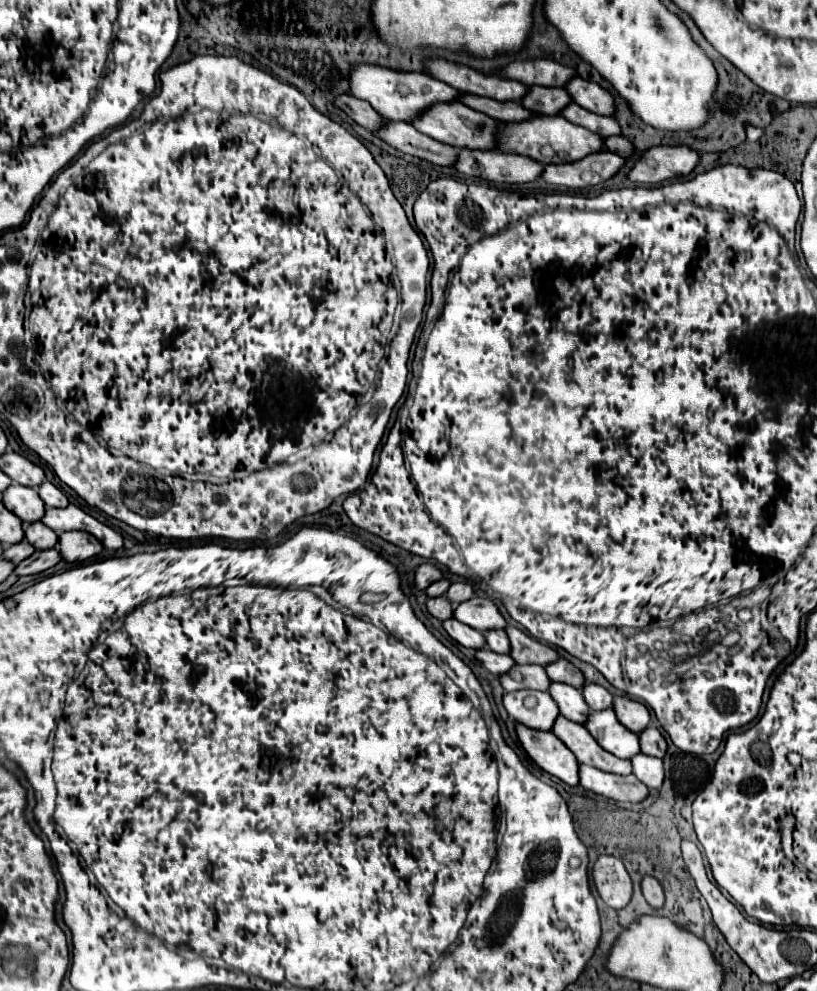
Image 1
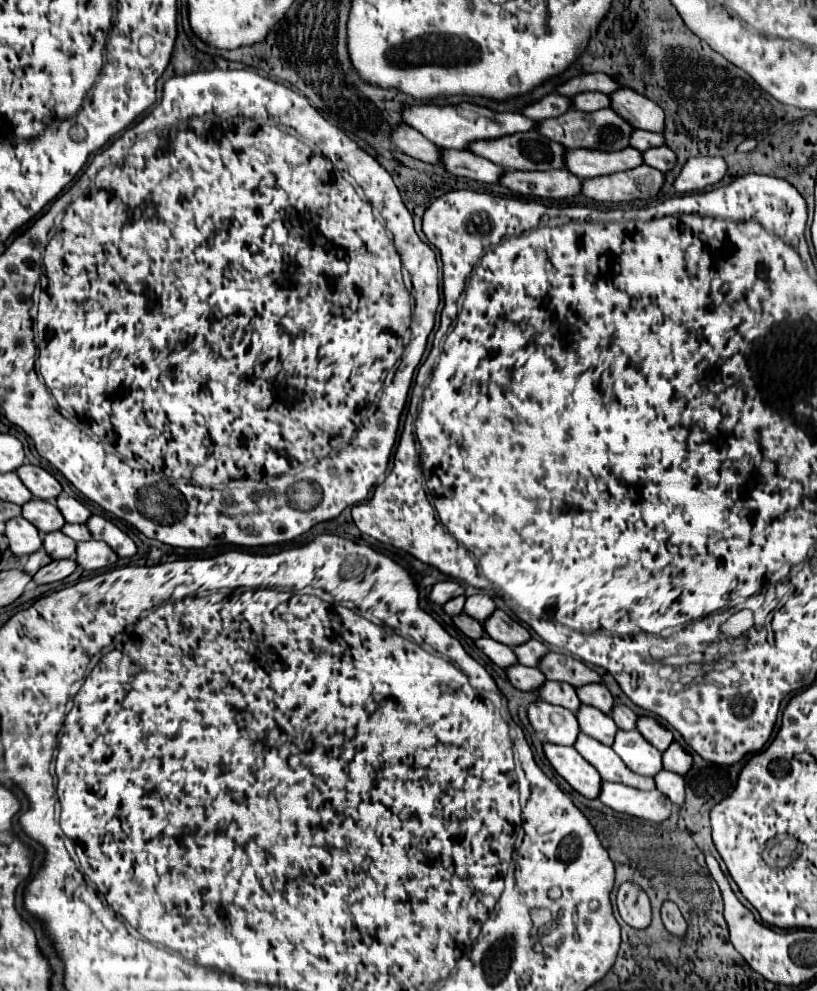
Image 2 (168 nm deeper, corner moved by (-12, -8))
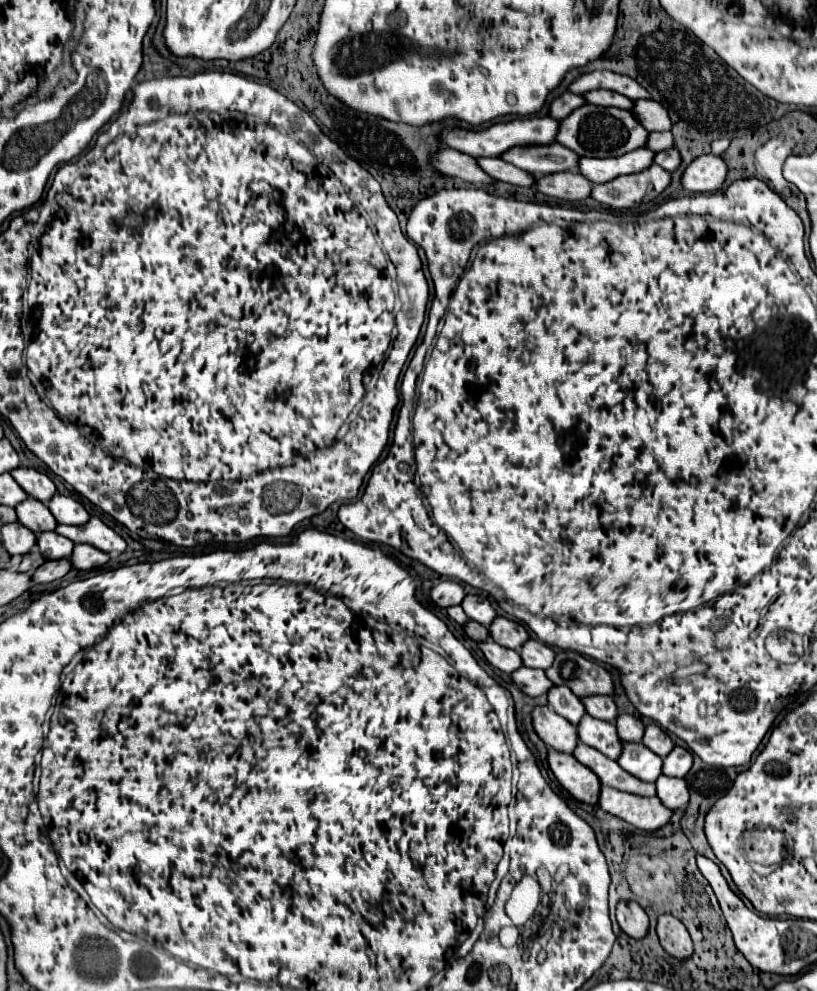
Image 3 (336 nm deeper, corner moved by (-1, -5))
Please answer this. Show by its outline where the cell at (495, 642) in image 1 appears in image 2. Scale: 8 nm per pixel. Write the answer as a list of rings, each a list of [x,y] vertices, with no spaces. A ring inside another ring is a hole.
[[[530,639],[526,643],[522,643],[520,647],[514,647],[514,653],[518,657],[520,665],[528,665],[528,667],[536,667],[540,657],[544,657],[548,653],[548,647],[542,641]]]

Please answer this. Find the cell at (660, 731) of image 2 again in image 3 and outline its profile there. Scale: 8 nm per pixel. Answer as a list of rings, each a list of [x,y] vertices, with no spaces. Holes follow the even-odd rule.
[[[651,724],[645,728],[645,736],[643,736],[643,744],[647,748],[651,748],[655,754],[659,754],[661,758],[665,758],[671,750],[673,750],[673,740],[669,738],[667,732],[663,732],[659,726]]]

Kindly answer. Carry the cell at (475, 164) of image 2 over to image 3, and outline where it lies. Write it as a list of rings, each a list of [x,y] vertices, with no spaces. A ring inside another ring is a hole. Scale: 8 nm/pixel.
[[[479,158],[477,162],[495,180],[509,182],[509,184],[515,184],[515,186],[525,186],[525,188],[533,188],[533,184],[535,184],[535,176],[531,172],[521,170],[513,164],[507,164],[501,158]]]

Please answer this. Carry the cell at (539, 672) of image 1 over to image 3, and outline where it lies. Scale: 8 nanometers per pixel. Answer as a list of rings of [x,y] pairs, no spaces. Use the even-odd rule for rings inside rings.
[[[555,686],[551,688],[551,694],[549,694],[549,706],[559,714],[563,716],[565,720],[569,720],[571,724],[579,724],[581,718],[587,714],[583,702],[569,690],[569,688],[563,688],[563,686]]]

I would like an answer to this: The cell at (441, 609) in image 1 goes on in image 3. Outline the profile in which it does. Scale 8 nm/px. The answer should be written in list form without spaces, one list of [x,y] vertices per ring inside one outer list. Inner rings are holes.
[[[469,620],[469,622],[465,624],[465,632],[467,632],[467,636],[469,636],[471,640],[475,640],[475,642],[485,642],[485,640],[489,640],[489,630],[487,630],[485,626],[481,626],[479,622]]]

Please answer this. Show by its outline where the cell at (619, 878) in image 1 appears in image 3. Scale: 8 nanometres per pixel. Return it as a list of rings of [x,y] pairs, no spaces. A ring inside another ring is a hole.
[[[619,902],[617,904],[617,922],[621,930],[631,938],[645,938],[649,932],[649,918],[637,902]]]

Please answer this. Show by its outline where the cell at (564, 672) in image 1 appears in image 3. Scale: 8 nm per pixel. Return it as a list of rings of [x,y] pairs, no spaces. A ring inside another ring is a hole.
[[[589,696],[587,700],[583,700],[583,704],[593,718],[599,718],[605,722],[615,722],[619,716],[617,706],[611,696]]]

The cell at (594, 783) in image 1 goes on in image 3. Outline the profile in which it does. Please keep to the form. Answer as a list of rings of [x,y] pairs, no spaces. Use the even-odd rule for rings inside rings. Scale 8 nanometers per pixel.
[[[607,786],[601,788],[599,808],[603,808],[605,812],[609,812],[645,832],[659,830],[673,816],[673,812],[669,808],[665,808],[657,796],[645,798],[645,796],[621,792],[621,790],[607,788]]]

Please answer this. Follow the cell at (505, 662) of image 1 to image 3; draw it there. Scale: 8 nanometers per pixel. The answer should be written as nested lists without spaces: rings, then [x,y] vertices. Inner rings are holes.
[[[523,666],[515,670],[511,676],[513,676],[513,682],[529,696],[541,696],[553,688],[553,682],[547,678],[545,670],[531,670]]]

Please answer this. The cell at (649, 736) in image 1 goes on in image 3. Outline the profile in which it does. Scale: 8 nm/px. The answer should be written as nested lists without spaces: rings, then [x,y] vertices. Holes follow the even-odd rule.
[[[675,746],[673,752],[663,760],[663,774],[683,778],[691,770],[691,764],[693,764],[693,758],[691,758],[689,750]]]

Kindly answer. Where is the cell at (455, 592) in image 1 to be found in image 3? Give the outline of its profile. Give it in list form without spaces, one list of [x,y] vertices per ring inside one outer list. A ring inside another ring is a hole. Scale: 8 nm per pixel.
[[[467,594],[461,606],[463,606],[465,614],[467,614],[471,620],[475,620],[475,622],[479,622],[479,624],[483,624],[483,626],[491,624],[491,622],[495,620],[495,616],[497,616],[497,612],[495,612],[495,608],[491,606],[491,602],[489,602],[485,596],[479,596],[479,594]]]

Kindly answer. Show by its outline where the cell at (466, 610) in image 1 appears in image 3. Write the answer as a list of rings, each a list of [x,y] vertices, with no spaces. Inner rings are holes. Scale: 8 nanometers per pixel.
[[[503,616],[495,618],[495,622],[489,626],[489,632],[497,644],[511,650],[519,650],[529,640],[529,632],[521,622],[515,622]]]

